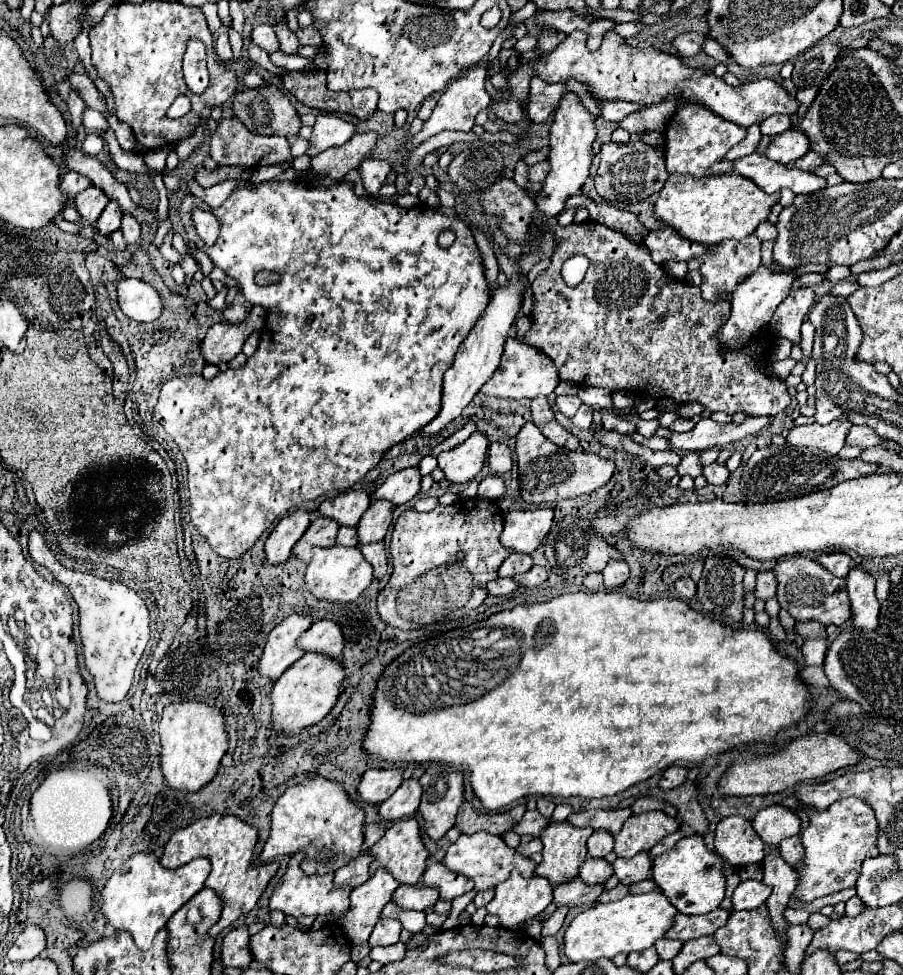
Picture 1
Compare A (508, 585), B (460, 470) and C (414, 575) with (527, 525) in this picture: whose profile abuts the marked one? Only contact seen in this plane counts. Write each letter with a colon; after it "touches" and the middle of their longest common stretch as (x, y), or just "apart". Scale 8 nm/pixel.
A: apart
B: apart
C: touches (499, 538)

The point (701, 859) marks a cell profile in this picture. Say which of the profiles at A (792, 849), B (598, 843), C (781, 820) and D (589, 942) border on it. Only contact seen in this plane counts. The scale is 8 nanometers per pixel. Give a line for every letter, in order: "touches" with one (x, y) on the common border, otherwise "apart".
A: apart
B: apart
C: apart
D: touches (668, 899)

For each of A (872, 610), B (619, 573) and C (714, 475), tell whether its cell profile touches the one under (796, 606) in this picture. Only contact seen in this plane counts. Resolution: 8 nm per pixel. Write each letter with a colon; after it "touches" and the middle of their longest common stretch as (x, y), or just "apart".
A: touches (848, 599)
B: apart
C: apart

